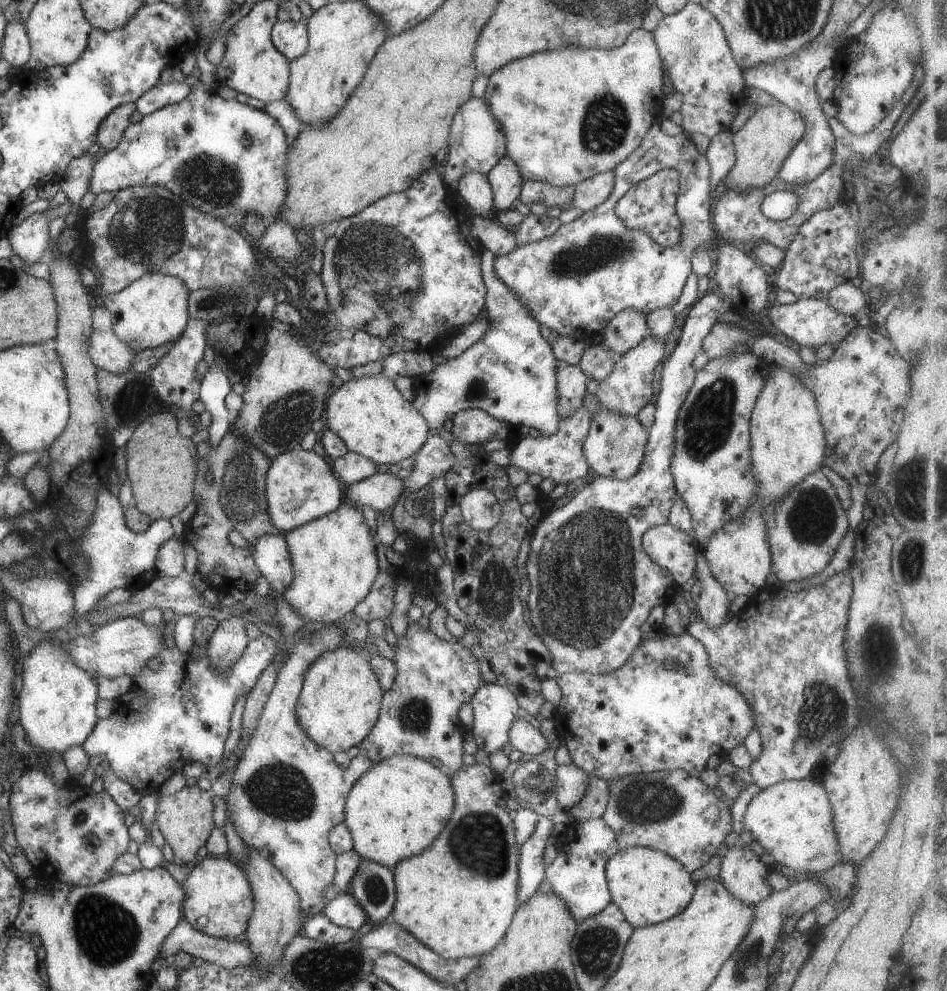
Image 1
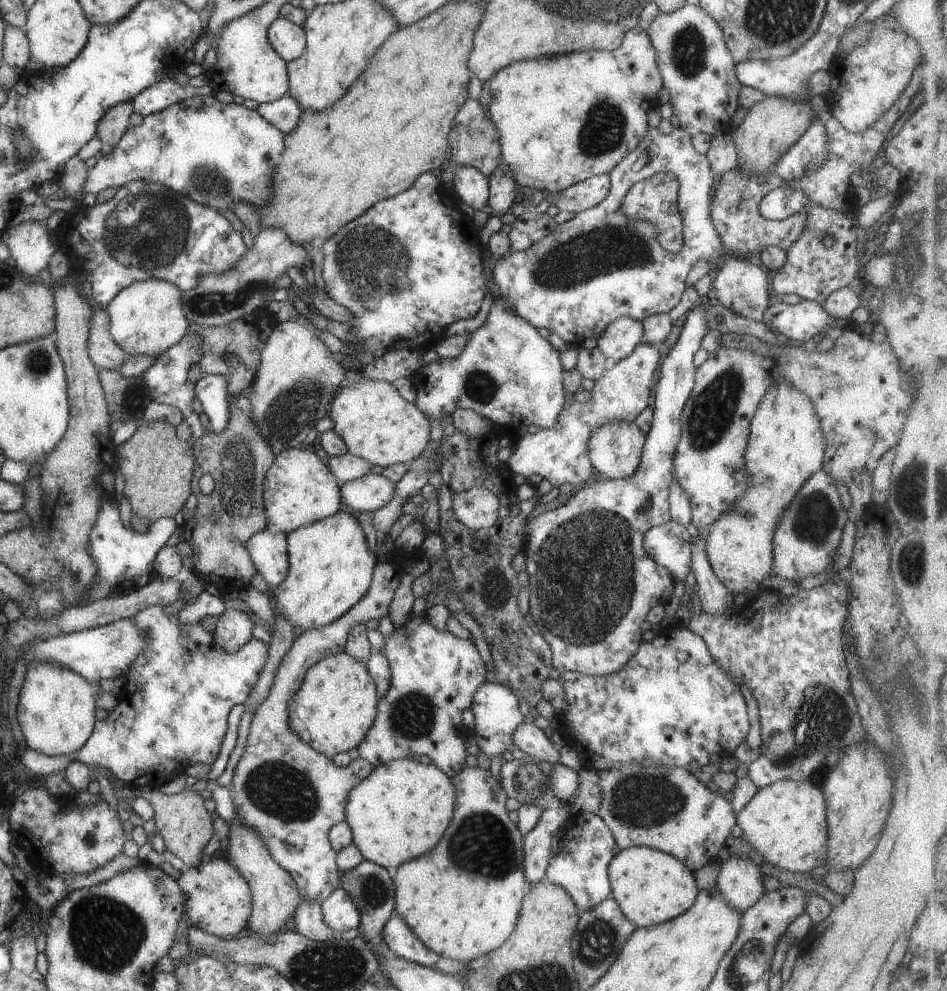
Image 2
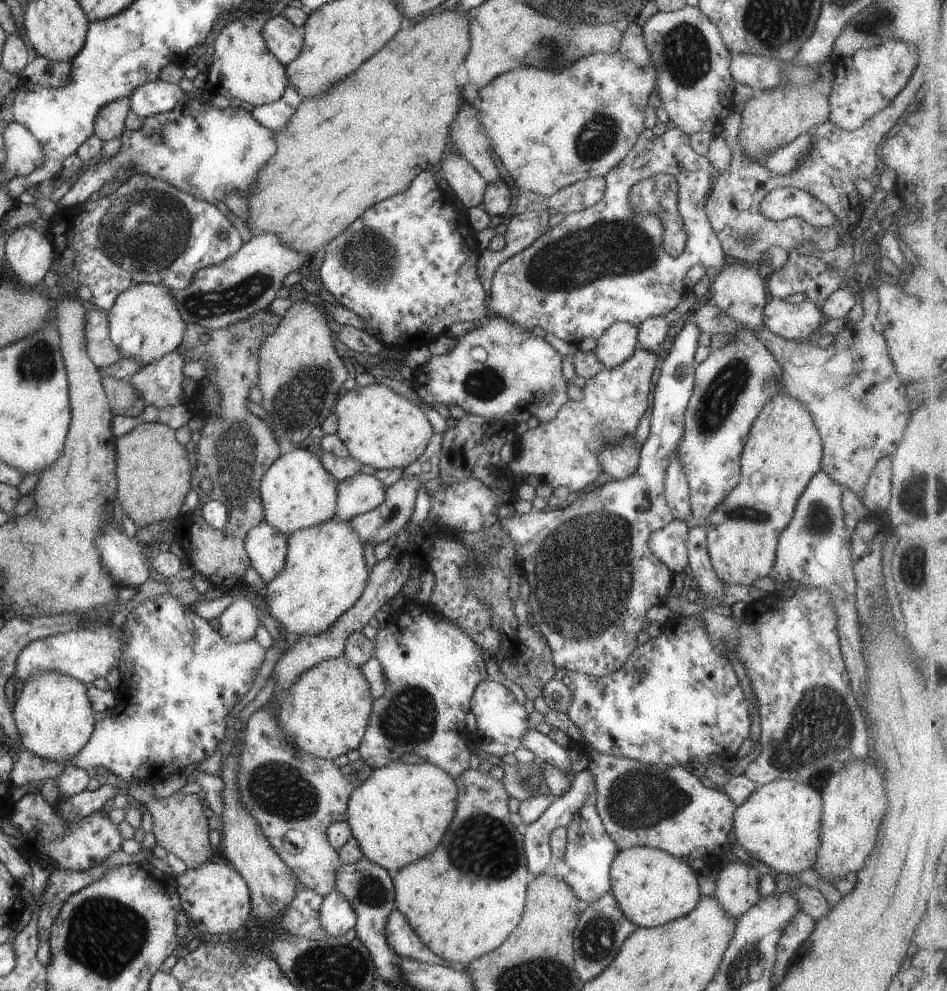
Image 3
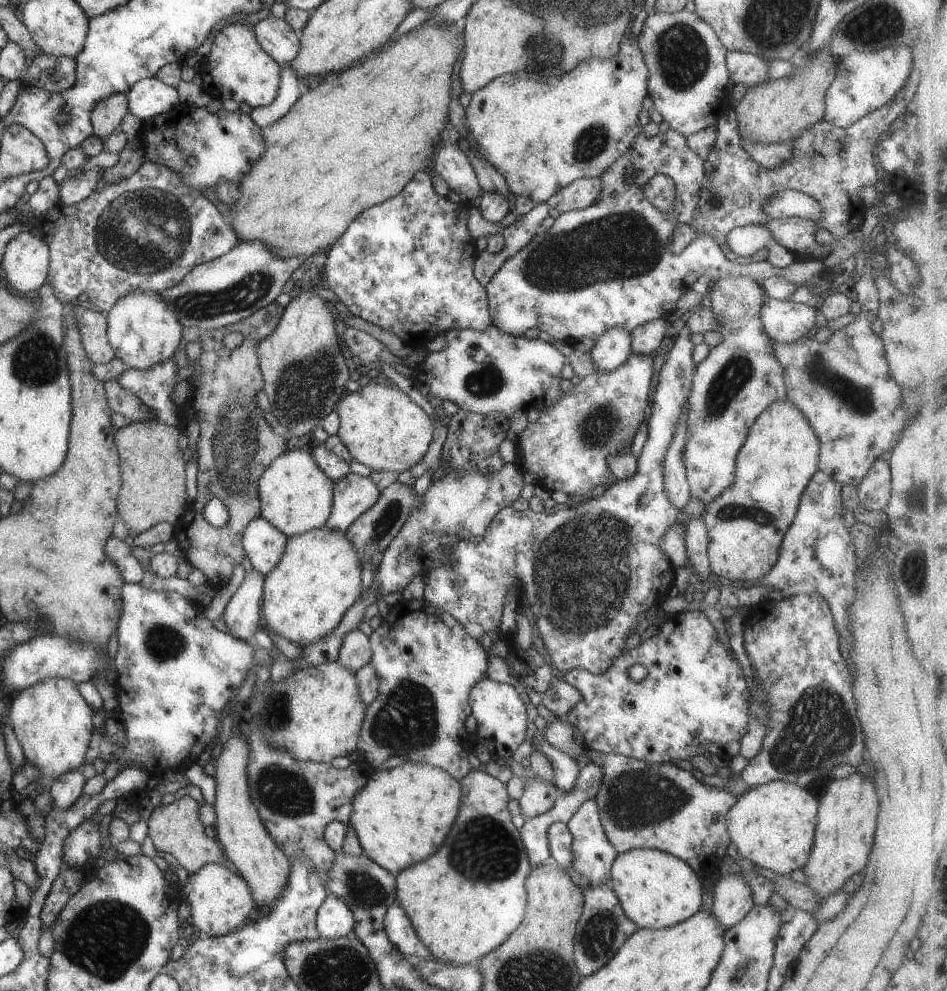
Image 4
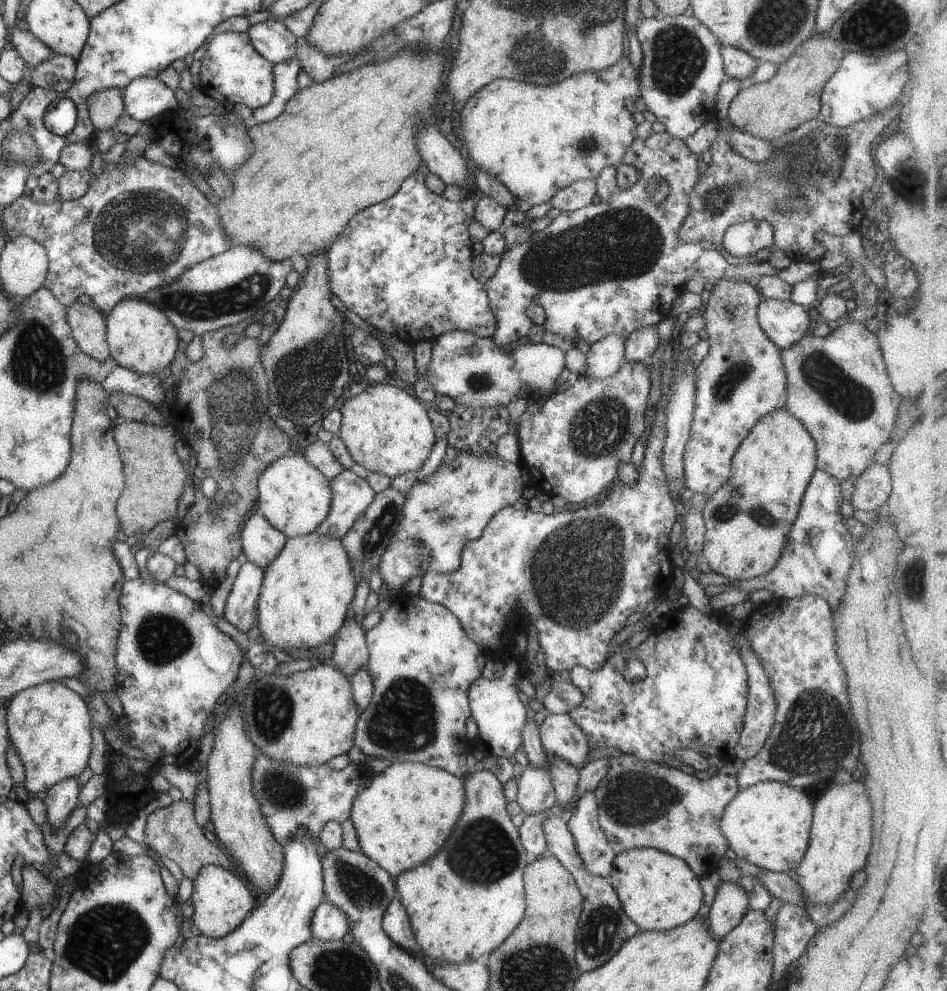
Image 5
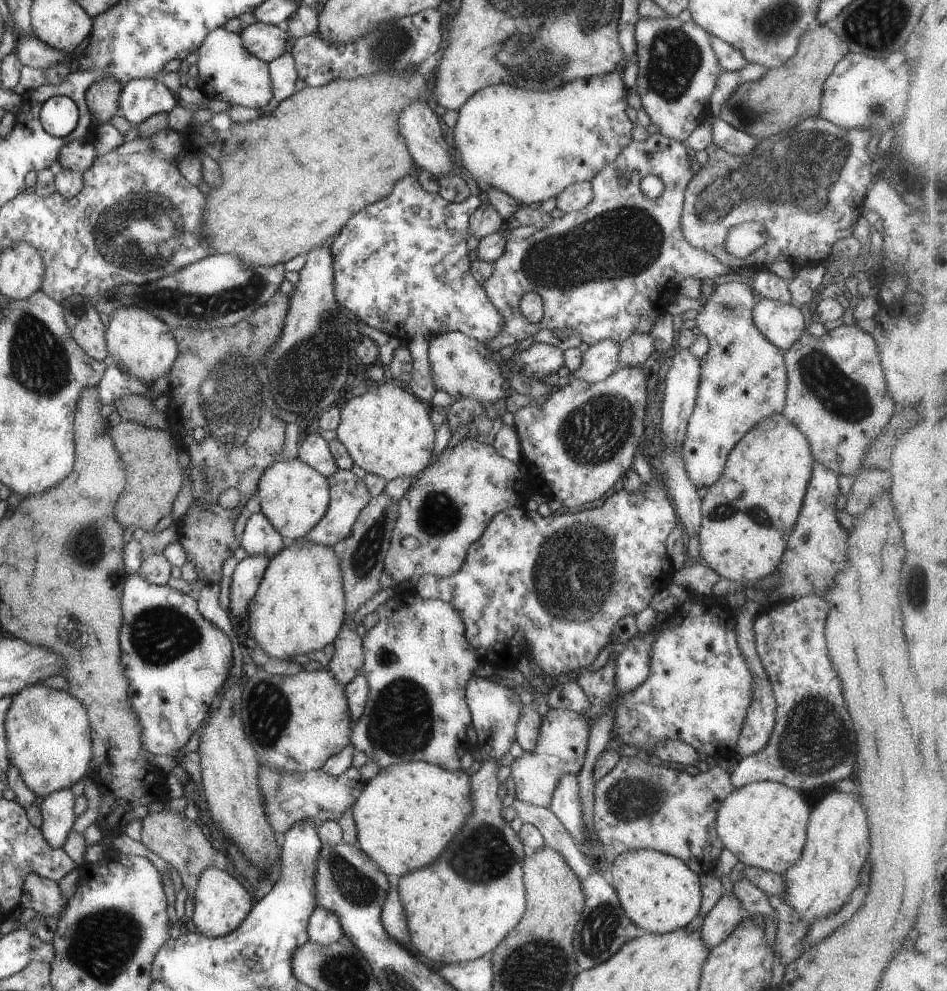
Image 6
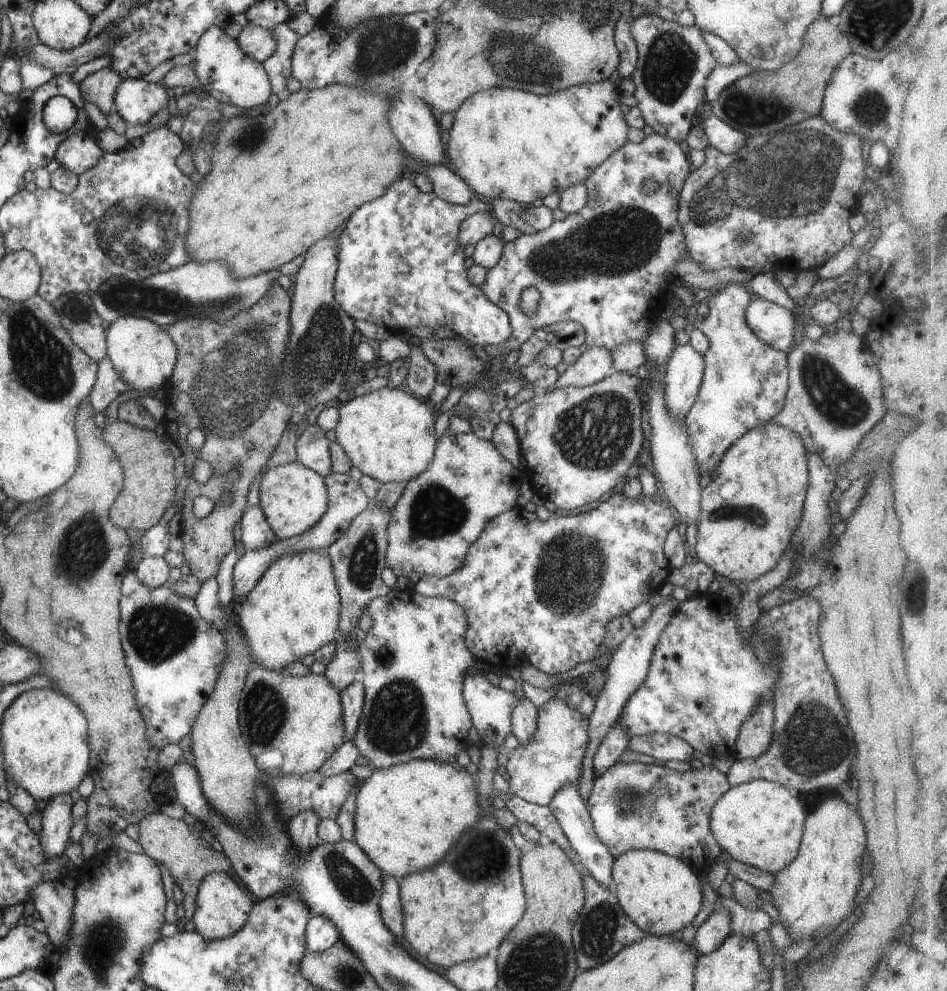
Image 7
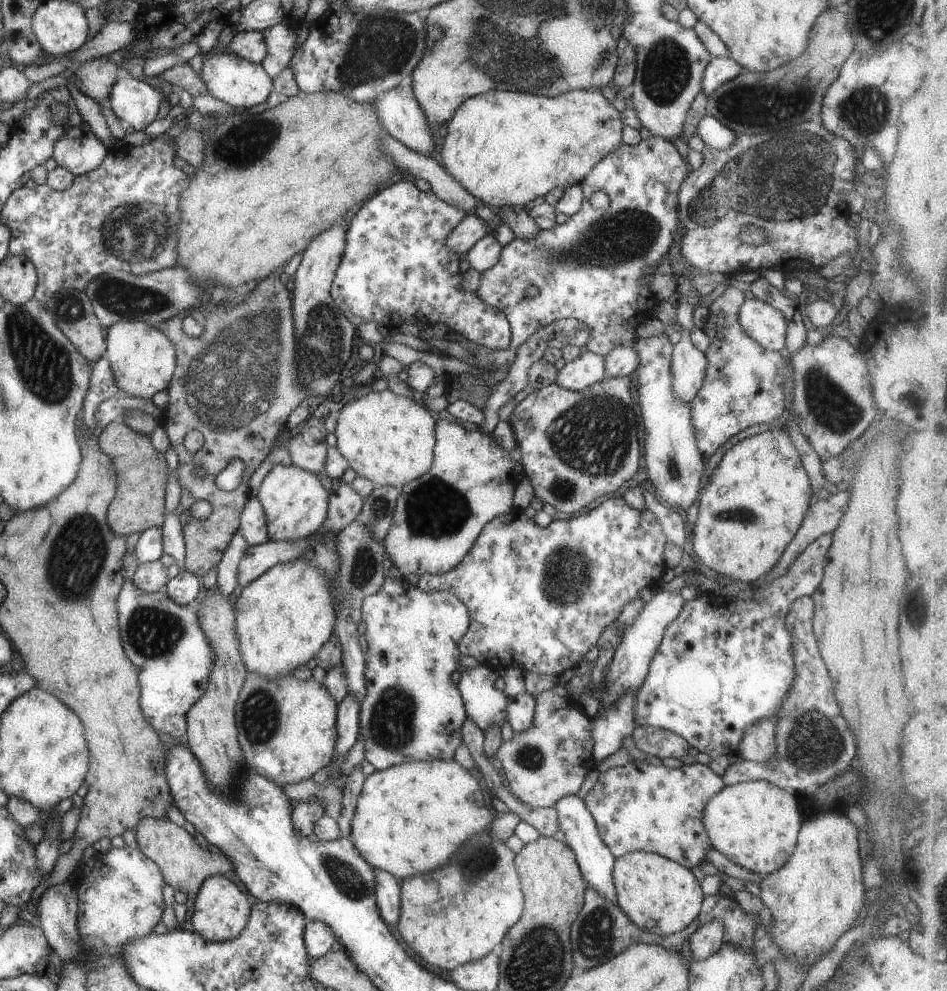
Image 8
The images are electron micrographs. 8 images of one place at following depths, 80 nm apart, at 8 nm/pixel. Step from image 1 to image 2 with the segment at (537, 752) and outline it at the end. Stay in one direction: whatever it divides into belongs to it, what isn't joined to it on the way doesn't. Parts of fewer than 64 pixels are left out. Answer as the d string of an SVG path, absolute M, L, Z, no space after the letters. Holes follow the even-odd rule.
M523 722L516 726L511 733L511 738L514 746L535 762L545 760L557 765L559 748L533 723Z

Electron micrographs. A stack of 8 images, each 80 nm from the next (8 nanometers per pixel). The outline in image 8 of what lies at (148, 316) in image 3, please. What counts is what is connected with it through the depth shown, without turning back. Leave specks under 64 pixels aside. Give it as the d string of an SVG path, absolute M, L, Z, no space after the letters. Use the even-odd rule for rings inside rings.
M121 320L104 333L104 353L118 392L124 392L127 397L150 399L153 394L167 388L176 366L176 352L172 342L159 329L137 320Z

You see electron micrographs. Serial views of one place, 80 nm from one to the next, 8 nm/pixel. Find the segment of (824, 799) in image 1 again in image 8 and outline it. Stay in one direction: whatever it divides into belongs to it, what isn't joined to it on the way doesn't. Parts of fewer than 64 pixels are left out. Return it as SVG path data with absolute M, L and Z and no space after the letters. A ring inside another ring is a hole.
M762 780L724 785L706 802L701 822L713 849L761 877L785 864L802 825L792 792Z

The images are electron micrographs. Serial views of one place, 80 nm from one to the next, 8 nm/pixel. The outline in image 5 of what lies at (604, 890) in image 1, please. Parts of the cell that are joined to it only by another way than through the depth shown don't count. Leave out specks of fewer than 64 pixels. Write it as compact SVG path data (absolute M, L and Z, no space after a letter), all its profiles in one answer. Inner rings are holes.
M593 791L585 792L576 801L573 814L565 822L573 836L583 868L593 876L608 878L615 855L597 824L597 802Z

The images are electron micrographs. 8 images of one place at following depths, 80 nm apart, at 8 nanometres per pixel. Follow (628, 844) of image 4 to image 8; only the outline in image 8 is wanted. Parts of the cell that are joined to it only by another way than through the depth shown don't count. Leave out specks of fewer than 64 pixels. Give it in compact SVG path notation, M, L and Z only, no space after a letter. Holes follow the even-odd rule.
M631 761L620 767L610 767L599 773L594 786L587 791L583 802L593 817L599 838L617 858L626 852L645 851L693 868L705 861L704 855L712 848L701 822L706 802L724 787L724 782L707 765L694 763L679 769L665 767L655 761Z

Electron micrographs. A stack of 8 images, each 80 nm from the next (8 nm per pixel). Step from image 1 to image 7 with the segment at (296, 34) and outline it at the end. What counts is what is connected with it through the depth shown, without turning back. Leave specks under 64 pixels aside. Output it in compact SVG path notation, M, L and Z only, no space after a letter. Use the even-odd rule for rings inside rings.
M249 23L241 29L235 40L241 52L260 63L269 58L276 47L271 29Z

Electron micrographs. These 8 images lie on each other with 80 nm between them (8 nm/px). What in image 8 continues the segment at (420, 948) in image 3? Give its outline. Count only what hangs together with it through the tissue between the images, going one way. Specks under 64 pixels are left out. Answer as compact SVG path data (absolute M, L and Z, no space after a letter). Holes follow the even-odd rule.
M374 869L375 898L383 922L396 928L400 913L400 880L381 869Z

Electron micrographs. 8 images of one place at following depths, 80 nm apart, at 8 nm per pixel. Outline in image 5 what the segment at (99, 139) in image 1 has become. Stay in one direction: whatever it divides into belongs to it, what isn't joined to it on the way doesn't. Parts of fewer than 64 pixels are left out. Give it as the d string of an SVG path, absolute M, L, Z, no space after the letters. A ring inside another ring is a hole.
M101 87L87 96L86 106L95 131L114 128L116 120L123 113L122 90Z

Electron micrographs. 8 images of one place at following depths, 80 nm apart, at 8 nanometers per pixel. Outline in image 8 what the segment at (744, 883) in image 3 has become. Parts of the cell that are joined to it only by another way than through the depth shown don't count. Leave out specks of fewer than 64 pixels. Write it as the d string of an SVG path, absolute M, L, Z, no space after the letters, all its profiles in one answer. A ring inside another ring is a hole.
M721 918L711 919L696 928L689 937L689 950L695 960L711 956L724 942L724 924Z

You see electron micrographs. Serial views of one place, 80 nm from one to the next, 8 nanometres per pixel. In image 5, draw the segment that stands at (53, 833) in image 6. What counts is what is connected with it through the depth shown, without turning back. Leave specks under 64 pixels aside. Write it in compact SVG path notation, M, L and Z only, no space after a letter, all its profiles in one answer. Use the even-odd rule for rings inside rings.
M77 777L65 778L46 791L47 796L43 799L46 811L45 823L51 828L59 828L69 816L69 812L76 806L77 795L80 791L77 779Z

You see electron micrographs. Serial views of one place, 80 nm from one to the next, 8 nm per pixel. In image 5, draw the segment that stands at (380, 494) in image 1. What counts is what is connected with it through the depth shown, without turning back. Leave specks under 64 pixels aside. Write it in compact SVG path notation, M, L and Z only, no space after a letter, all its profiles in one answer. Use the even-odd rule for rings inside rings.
M349 469L341 470L329 484L330 510L314 532L319 536L340 540L373 500L375 493L365 479L358 478Z

